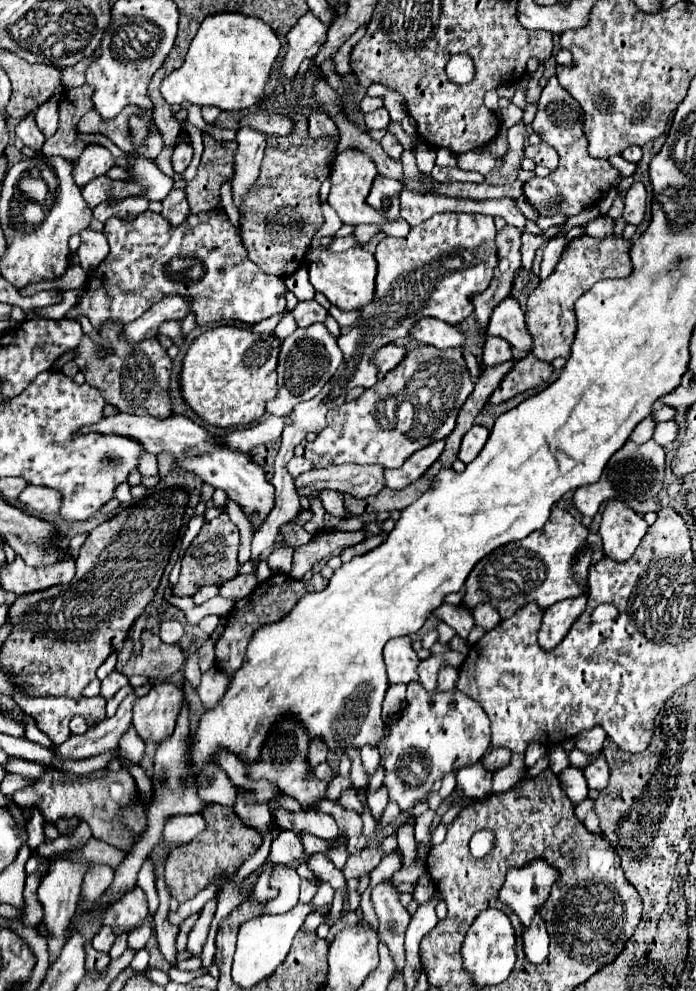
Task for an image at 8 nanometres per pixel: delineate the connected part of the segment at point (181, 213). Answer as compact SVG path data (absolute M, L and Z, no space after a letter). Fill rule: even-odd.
M171 190L161 204L163 204L161 214L163 214L163 218L167 218L171 222L171 226L179 226L189 214L189 206L187 206L183 190Z

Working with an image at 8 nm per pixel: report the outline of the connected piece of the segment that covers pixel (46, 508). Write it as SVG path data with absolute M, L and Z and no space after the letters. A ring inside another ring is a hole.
M27 486L19 498L33 514L59 512L59 504L61 504L59 492L55 492L53 488L43 488L43 486Z

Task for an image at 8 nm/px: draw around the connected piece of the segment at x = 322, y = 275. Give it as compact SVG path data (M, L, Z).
M351 248L347 252L335 254L331 250L323 250L321 256L309 264L309 282L313 284L313 288L321 294L325 294L325 298L343 310L359 310L363 304L369 304L373 300L373 292L375 292L375 274L377 274L377 262L373 258L373 254L369 254L365 248Z

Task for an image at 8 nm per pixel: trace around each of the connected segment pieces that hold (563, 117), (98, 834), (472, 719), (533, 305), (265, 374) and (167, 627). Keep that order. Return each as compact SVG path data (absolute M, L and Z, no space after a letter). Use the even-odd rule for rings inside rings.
M551 76L547 86L543 88L539 98L539 110L531 126L535 134L539 134L539 138L549 146L555 146L559 154L559 168L555 172L543 178L535 176L523 186L523 194L541 210L543 216L551 216L557 212L573 216L583 208L597 204L601 196L609 190L611 182L619 182L619 172L615 172L615 168L607 160L589 156L587 138L583 134L583 124L581 124L581 108L577 100L565 88L561 88L561 84L557 82L557 76ZM553 194L563 194L565 198L561 206L549 208Z
M51 770L39 778L39 784L25 788L25 790L17 790L13 792L11 798L19 806L37 804L47 822L57 822L59 818L71 818L71 816L79 816L83 820L72 833L63 834L54 842L45 842L39 846L37 854L41 857L49 857L54 853L79 848L92 837L105 844L111 844L123 852L129 852L147 830L147 824L145 824L147 818L143 812L145 808L139 800L137 784L127 770L119 770L119 772L97 770L89 776L73 776L67 772Z
M411 682L407 686L407 704L405 710L395 718L397 722L387 726L387 736L383 738L379 752L381 764L385 768L385 786L389 790L389 798L399 804L401 810L417 804L433 786L435 780L443 778L447 772L455 772L463 766L475 764L483 758L489 748L489 720L483 708L463 692L427 692L419 682Z
M579 236L565 246L553 274L541 280L527 300L527 312L525 312L527 328L533 336L533 354L539 360L553 362L559 356L569 358L571 344L577 332L577 318L573 312L575 300L583 292L587 292L597 280L625 278L627 274L631 274L633 266L629 260L629 248L631 240L625 240L621 236L609 236L609 238Z
M217 326L199 334L189 352L181 362L181 396L185 404L207 424L219 428L233 428L233 426L249 426L255 424L265 416L265 404L275 398L277 392L277 356L279 356L281 340L273 334L253 334L247 328L235 326Z
M163 620L159 636L163 642L179 642L179 638L183 636L183 626L177 620Z

